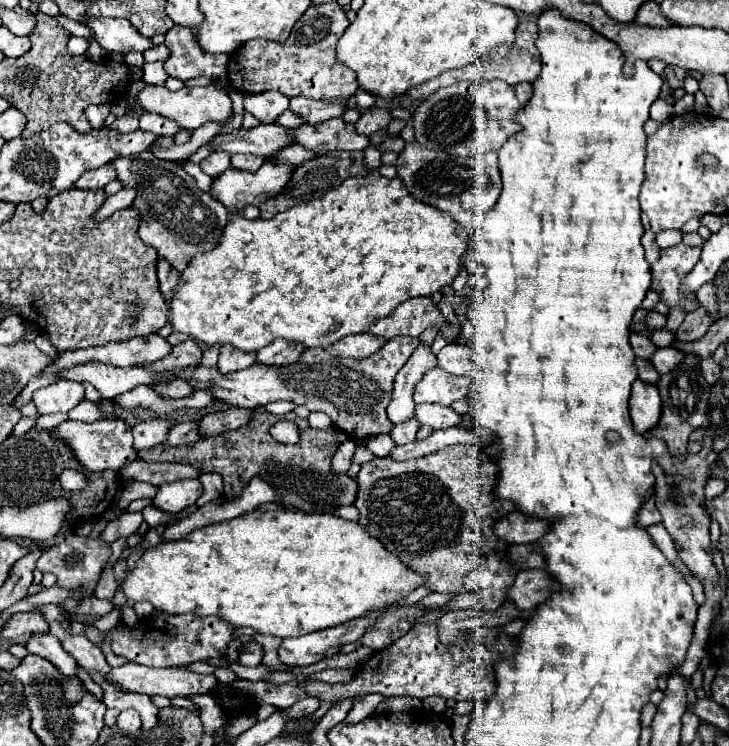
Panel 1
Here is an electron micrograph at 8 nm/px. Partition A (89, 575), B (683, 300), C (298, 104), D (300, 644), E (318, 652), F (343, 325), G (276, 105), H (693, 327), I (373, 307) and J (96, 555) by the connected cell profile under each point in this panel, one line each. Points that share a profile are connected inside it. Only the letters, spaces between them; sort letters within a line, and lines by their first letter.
A J
B
C
D E
F I
G
H

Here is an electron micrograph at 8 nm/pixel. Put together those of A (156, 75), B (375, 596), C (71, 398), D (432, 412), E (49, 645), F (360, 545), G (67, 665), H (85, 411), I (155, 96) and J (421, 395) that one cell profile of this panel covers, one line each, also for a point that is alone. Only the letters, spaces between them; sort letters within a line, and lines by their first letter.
A
B F
C
D
E G
H
I
J

